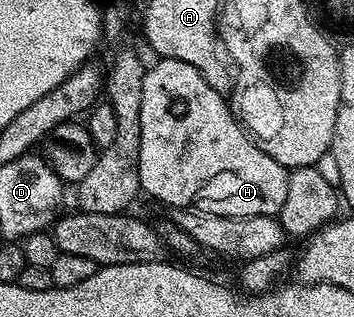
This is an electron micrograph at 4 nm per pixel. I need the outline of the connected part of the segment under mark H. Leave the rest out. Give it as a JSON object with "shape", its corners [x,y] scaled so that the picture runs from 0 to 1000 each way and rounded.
{"shape":[[[446,183],[438,199],[435,211],[427,205],[415,218],[395,290],[395,517],[390,521],[390,552],[401,584],[398,609],[404,615],[427,612],[441,634],[460,637],[463,647],[480,650],[477,656],[573,662],[621,681],[757,681],[760,675],[782,681],[802,644],[805,621],[814,618],[819,552],[811,527],[791,521],[780,505],[768,505],[768,492],[743,479],[740,464],[706,432],[684,388],[672,382],[647,319],[630,297],[610,290],[610,278],[599,278],[599,265],[588,265],[588,252],[576,252],[576,240],[554,211],[542,202],[520,202],[520,189],[497,189],[494,183]]]}

